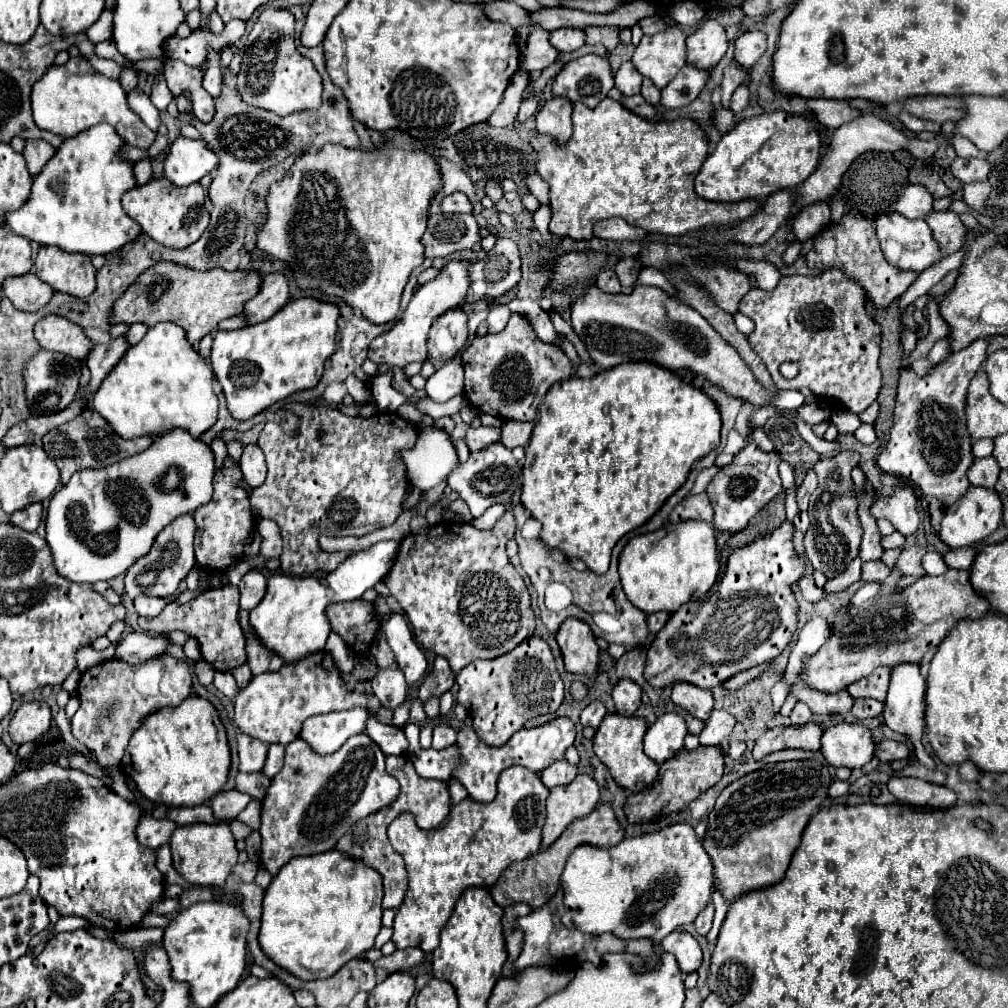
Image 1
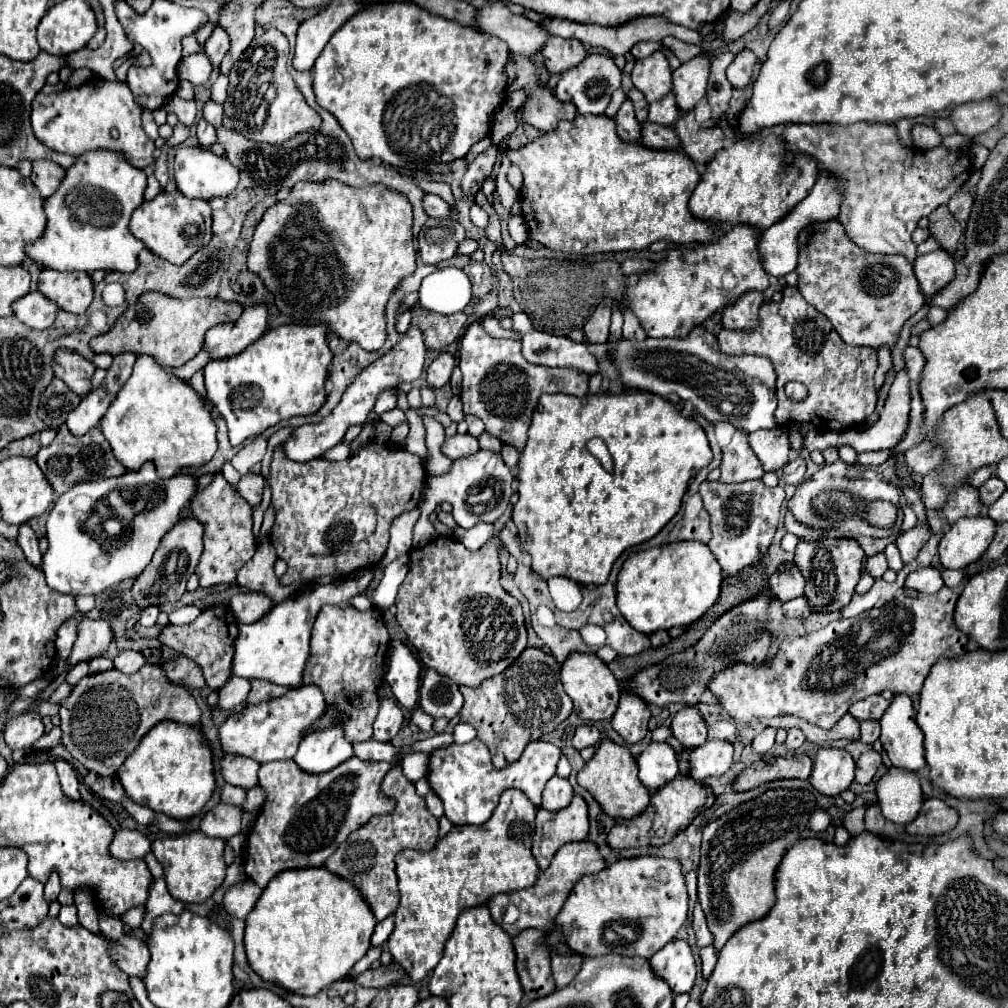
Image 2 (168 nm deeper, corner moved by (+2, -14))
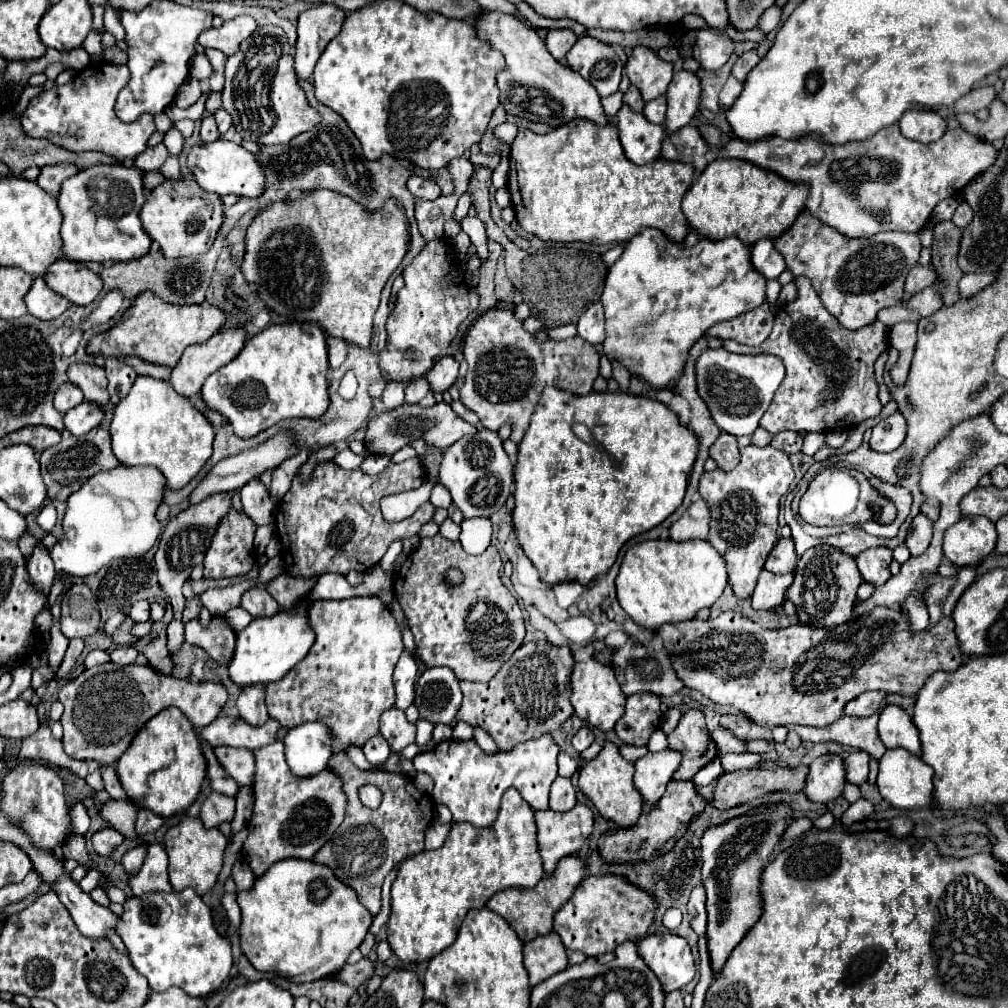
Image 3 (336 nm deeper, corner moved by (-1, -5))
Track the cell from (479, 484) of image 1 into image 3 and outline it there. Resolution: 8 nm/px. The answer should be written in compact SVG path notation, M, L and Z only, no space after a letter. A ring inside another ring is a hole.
M483 429L473 435L463 435L459 441L449 445L443 451L439 465L439 483L449 489L453 503L465 517L491 517L499 511L505 505L513 483L513 465L503 451L499 433Z

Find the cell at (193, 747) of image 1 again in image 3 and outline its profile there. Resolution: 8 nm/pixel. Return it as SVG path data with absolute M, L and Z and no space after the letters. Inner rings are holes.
M167 707L151 717L117 761L117 777L127 797L159 817L171 817L187 809L201 791L205 771L207 763L199 749L195 729L175 707Z

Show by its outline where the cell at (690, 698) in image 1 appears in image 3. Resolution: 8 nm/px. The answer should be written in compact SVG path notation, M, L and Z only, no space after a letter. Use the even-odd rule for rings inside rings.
M699 709L685 711L677 729L667 735L667 741L669 749L679 751L683 757L673 779L691 781L699 769L703 769L717 757L715 741L709 739L705 717Z

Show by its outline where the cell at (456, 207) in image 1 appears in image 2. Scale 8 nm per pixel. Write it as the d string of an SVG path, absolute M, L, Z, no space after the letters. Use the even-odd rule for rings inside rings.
M426 194L424 210L430 214L430 218L452 218L450 206L440 196L434 196L434 194Z

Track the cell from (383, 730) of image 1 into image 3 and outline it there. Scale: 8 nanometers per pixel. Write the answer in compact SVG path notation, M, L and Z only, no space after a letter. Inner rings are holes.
M375 735L375 737L371 737L371 739L363 745L363 753L365 753L367 761L379 765L379 763L383 763L383 761L389 757L391 749L389 749L387 741L383 741L381 735Z

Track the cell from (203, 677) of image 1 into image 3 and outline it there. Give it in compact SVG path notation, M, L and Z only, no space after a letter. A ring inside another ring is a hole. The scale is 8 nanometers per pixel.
M157 633L145 647L143 647L143 655L147 657L147 663L163 675L169 675L173 669L173 661L171 655L167 651L167 637L165 633Z

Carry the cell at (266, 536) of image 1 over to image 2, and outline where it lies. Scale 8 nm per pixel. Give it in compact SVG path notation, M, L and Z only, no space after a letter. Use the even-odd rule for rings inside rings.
M266 540L256 550L254 558L248 564L244 564L244 568L240 570L238 584L248 588L248 590L262 592L262 594L270 596L274 602L280 602L284 598L288 598L300 584L280 586L280 582L274 574L274 562L276 562L276 552L272 550L272 544Z

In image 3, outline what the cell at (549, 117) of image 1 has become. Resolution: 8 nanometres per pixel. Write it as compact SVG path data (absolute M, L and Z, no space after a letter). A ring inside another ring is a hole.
M483 11L473 21L473 27L477 29L479 39L489 41L493 49L499 49L505 55L505 67L497 75L497 87L499 101L509 115L547 123L551 127L561 127L579 117L597 125L609 123L595 87L591 87L591 83L579 77L579 73L575 73L571 67L565 67L553 59L537 31L527 21L501 11Z

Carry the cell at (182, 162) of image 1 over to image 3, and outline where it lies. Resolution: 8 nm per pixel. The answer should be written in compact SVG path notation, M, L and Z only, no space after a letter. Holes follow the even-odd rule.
M217 139L211 145L193 147L189 153L189 169L203 191L217 193L219 197L229 193L235 193L237 197L261 197L265 191L265 171L257 157L227 139Z

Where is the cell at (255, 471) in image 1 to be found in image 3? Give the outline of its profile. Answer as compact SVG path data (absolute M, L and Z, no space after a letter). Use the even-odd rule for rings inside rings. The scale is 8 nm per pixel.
M253 479L247 485L243 485L239 495L241 495L241 501L243 501L245 515L255 525L267 525L267 523L275 521L277 505L271 501L269 491L265 489L265 485L259 479Z

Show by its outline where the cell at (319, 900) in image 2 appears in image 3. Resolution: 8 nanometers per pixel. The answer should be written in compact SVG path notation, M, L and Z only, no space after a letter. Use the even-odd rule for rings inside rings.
M303 859L277 861L263 877L255 879L251 889L237 893L237 903L241 907L239 939L245 957L257 971L275 971L295 983L317 981L337 973L345 965L349 953L361 945L373 921L373 917L355 897L355 891L337 881L331 869Z

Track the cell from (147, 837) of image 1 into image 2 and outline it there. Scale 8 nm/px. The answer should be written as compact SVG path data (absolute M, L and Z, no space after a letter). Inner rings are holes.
M118 830L110 850L120 860L136 860L150 852L150 840L138 830Z

